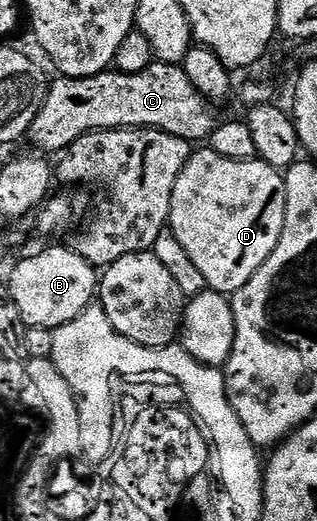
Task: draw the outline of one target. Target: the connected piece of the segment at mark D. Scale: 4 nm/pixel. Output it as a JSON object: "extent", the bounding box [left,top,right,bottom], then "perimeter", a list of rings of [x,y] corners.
{"extent":[168,149,286,297],"perimeter":[[[207,149],[193,150],[186,161],[178,181],[174,181],[174,197],[170,197],[168,227],[178,237],[182,249],[190,256],[190,261],[198,265],[207,290],[216,291],[229,297],[236,294],[254,273],[274,253],[278,237],[286,221],[286,185],[283,174],[257,157],[250,161],[230,161],[230,157],[218,157],[218,153]]]}

